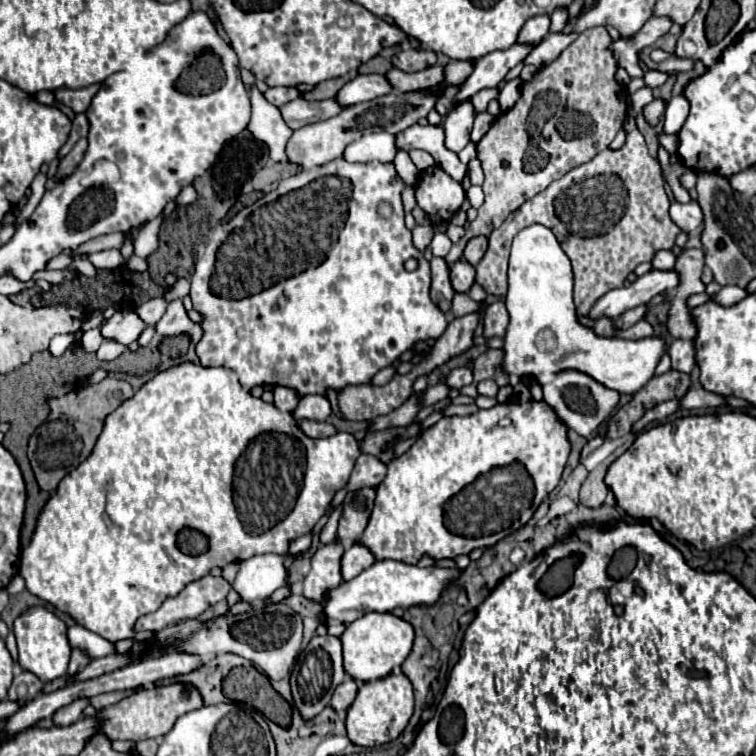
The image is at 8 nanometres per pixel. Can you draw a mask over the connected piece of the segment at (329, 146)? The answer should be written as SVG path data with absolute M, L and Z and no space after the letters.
M394 90L382 98L374 98L370 102L354 104L330 120L308 124L308 126L296 130L286 146L288 160L294 164L300 164L304 168L330 162L334 158L340 158L344 148L348 144L352 144L354 140L358 140L362 134L370 134L370 132L398 134L398 132L406 130L408 126L416 124L420 118L426 118L428 112L434 108L434 104L436 104L436 98L430 94L422 96L420 92L398 92L398 90Z

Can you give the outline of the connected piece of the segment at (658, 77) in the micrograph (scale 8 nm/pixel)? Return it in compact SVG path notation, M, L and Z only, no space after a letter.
M648 70L648 72L644 74L646 86L650 86L650 88L662 86L662 84L666 82L666 78L668 78L668 74L666 74L666 72L662 72L662 70Z

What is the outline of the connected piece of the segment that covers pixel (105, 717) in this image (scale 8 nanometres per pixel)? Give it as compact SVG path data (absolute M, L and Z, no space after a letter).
M172 682L166 686L146 686L142 692L134 692L120 702L102 708L96 712L98 720L98 732L108 736L112 742L114 740L132 740L140 742L146 738L158 738L164 736L172 730L174 722L192 710L198 710L204 706L202 694L192 686L192 684L182 684L182 682Z

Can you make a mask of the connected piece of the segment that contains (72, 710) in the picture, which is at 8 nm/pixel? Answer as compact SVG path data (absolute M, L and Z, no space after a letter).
M80 698L80 700L74 700L72 704L60 708L60 710L52 716L54 726L70 726L70 724L74 724L76 720L80 720L82 710L84 710L86 704L88 704L88 700L86 700L86 698Z

